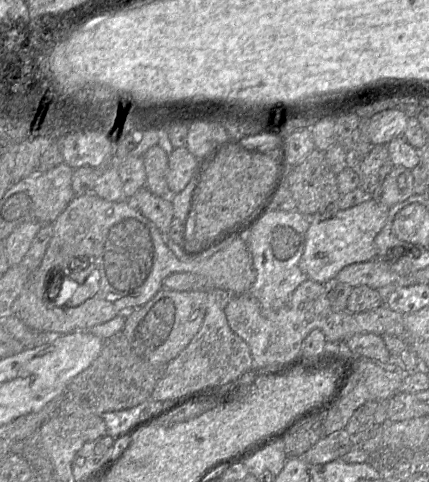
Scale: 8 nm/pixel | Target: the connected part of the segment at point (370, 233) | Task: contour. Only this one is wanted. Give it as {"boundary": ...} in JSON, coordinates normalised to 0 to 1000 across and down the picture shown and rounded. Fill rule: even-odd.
{"boundary":[[[860,411],[804,436],[788,436],[781,427],[781,434],[767,434],[755,442],[716,448],[723,452],[723,467],[713,481],[709,523],[697,544],[702,562],[718,579],[760,589],[802,554],[872,539],[874,494],[900,463],[907,432]]]}

